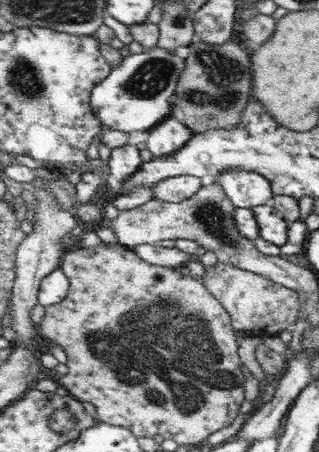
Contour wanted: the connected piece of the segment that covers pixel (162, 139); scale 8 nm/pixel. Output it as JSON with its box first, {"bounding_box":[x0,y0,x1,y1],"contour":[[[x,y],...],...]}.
{"bounding_box":[146,116,194,158],"contour":[[[172,116],[149,132],[146,148],[152,152],[153,158],[170,156],[174,151],[180,150],[194,135],[194,132],[178,117]]]}

